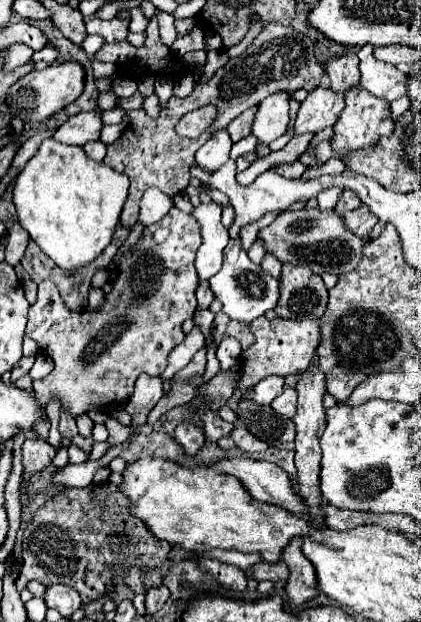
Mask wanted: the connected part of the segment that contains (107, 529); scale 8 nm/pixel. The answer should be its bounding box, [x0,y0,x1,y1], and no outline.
[16,483,174,603]

